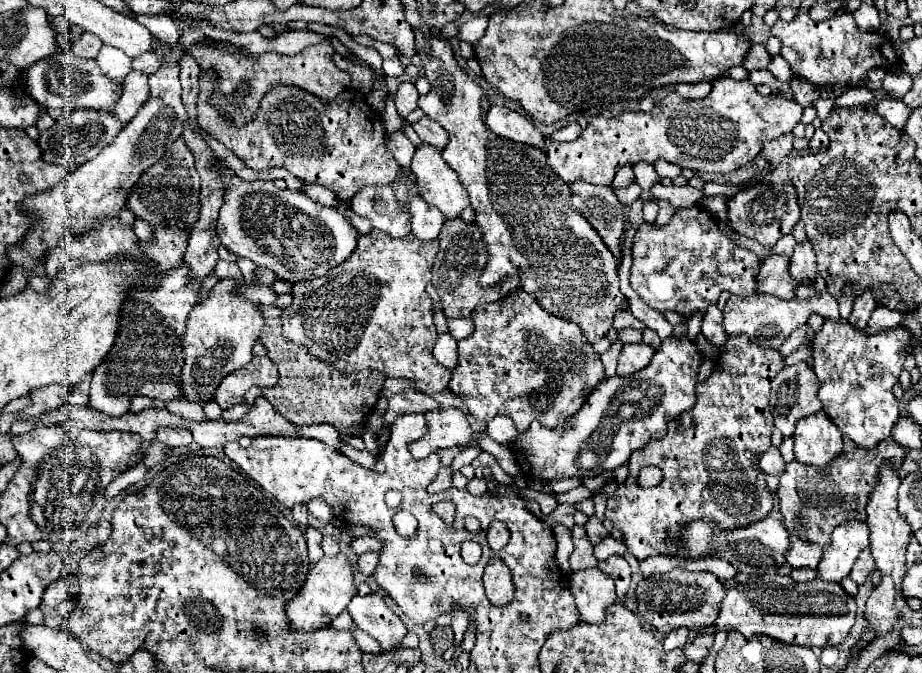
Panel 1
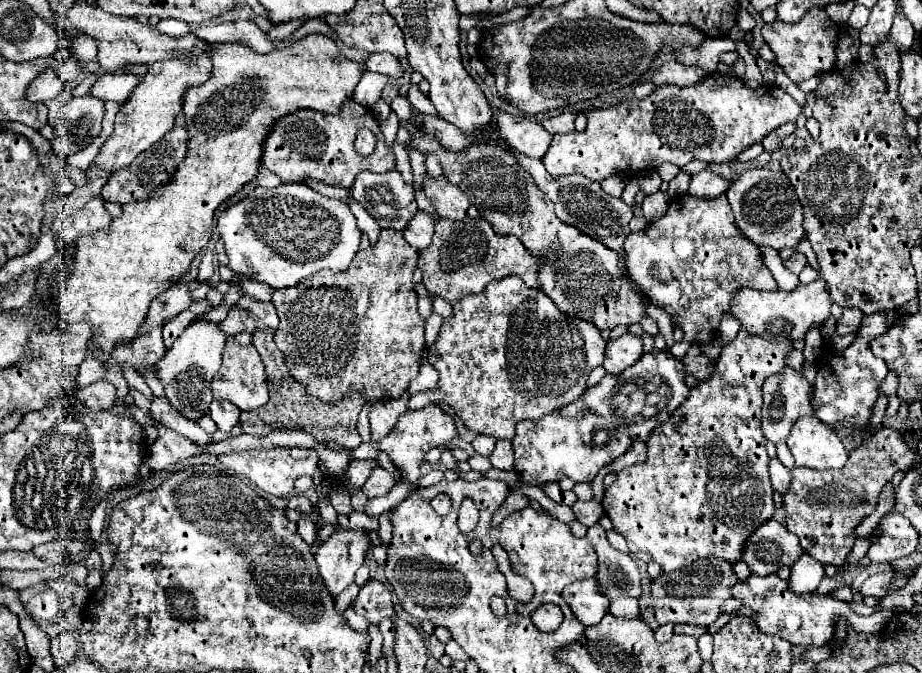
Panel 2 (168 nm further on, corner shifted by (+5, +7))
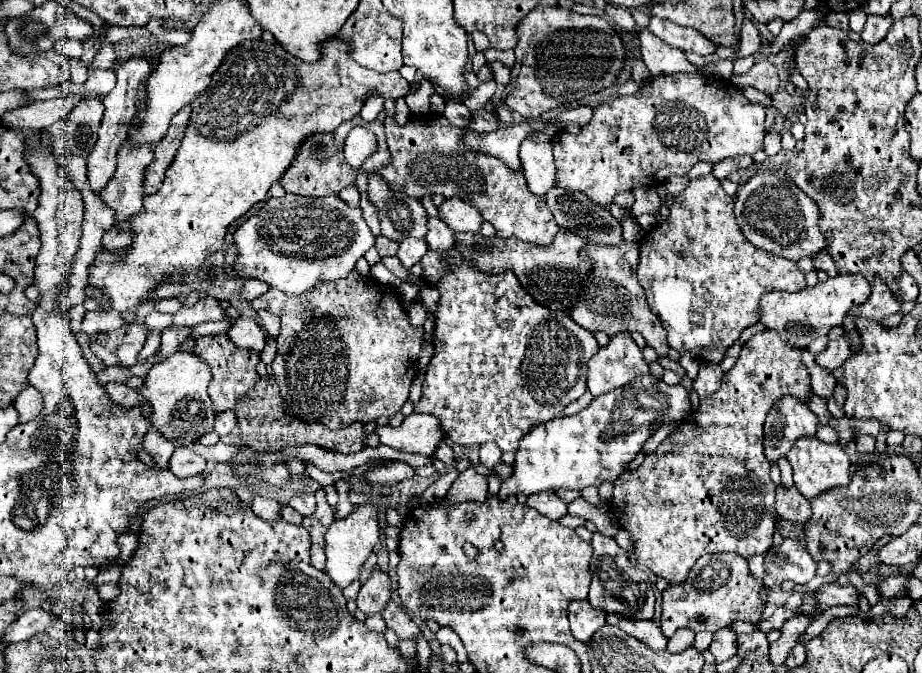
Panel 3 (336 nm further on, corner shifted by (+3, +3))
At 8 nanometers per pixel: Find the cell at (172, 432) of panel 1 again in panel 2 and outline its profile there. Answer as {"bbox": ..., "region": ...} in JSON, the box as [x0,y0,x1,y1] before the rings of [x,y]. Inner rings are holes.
{"bbox":[145,426,201,470],"region":[[[159,426],[157,430],[159,430],[159,438],[149,448],[149,455],[145,460],[151,470],[167,470],[169,466],[185,458],[201,454],[197,446],[193,446],[187,438],[179,436],[175,430],[169,430],[167,426]]]}

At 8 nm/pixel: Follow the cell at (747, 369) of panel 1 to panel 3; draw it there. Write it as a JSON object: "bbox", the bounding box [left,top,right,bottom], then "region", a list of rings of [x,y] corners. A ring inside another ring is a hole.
{"bbox":[609,330,809,584],"region":[[[773,330],[757,332],[743,344],[735,366],[723,374],[721,388],[707,398],[701,398],[699,408],[693,410],[687,420],[679,422],[637,470],[617,478],[609,506],[615,512],[619,526],[629,532],[639,566],[649,568],[669,584],[679,584],[703,554],[733,552],[749,560],[751,556],[769,550],[777,512],[775,484],[769,478],[769,460],[763,452],[763,422],[773,402],[783,394],[809,400],[809,372],[801,364],[801,350],[781,342]]]}

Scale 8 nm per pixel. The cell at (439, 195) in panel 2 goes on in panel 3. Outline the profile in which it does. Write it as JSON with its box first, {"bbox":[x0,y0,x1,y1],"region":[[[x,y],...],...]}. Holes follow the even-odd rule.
{"bbox":[439,198,483,232],"region":[[[447,198],[439,206],[439,218],[455,232],[479,232],[483,222],[481,212],[459,198]]]}

